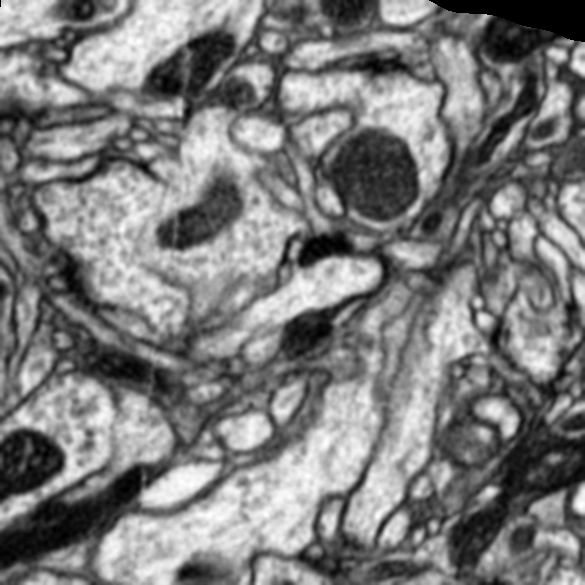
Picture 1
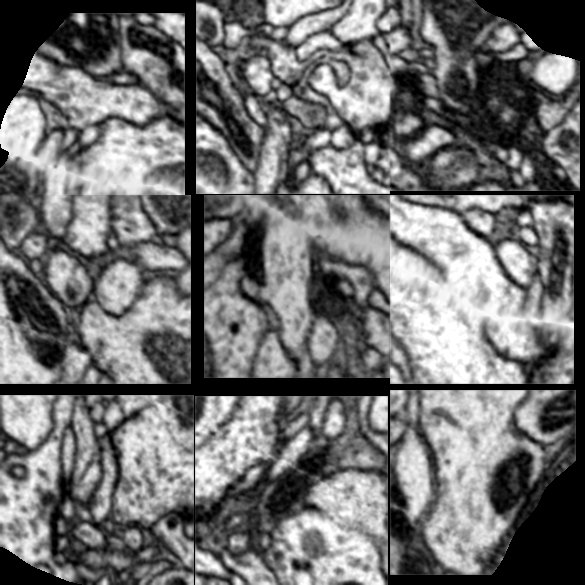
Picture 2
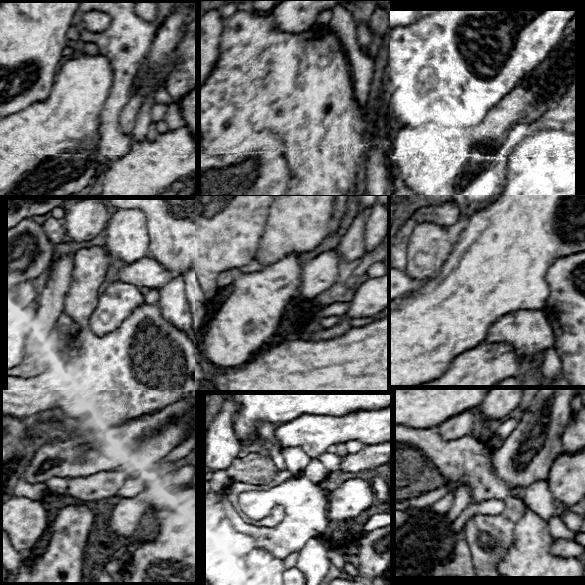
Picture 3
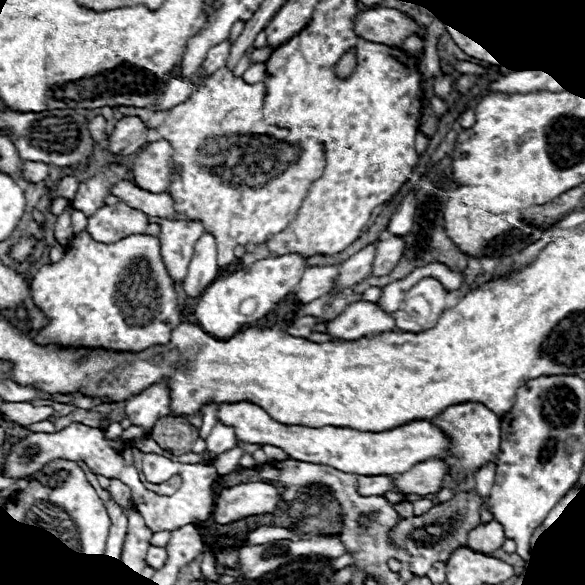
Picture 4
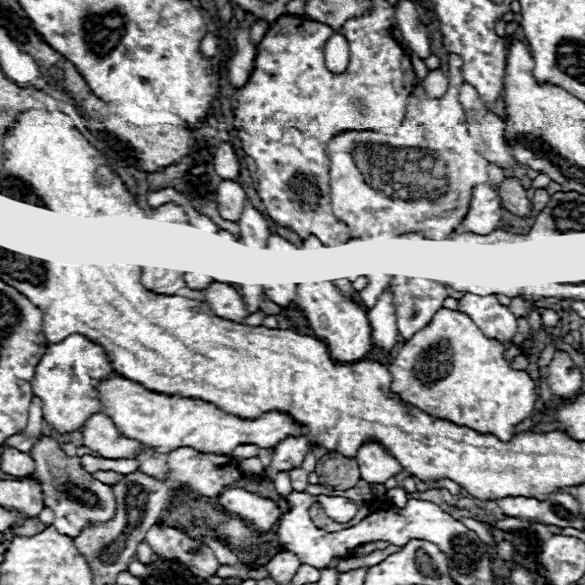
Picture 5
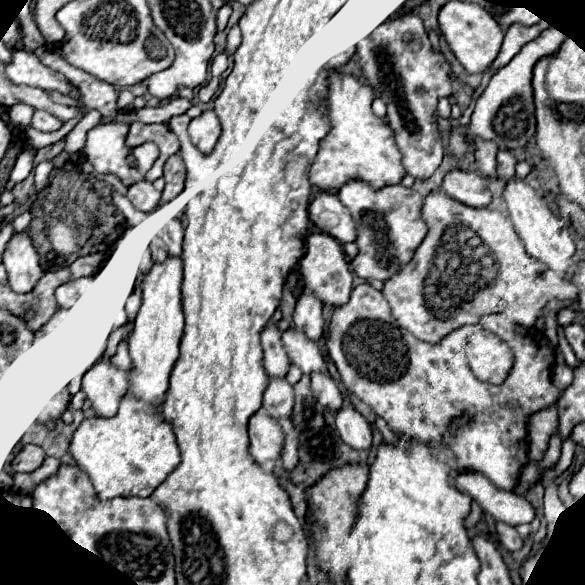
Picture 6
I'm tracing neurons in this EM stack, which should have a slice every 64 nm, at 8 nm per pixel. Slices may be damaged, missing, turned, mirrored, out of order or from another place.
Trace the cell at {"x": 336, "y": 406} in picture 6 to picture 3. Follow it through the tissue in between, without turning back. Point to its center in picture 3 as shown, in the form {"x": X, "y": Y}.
{"x": 377, "y": 227}

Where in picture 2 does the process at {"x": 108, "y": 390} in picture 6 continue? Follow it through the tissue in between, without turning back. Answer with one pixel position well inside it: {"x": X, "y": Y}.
{"x": 518, "y": 263}

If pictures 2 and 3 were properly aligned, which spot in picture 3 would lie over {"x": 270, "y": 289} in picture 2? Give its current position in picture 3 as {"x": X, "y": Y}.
{"x": 247, "y": 285}

